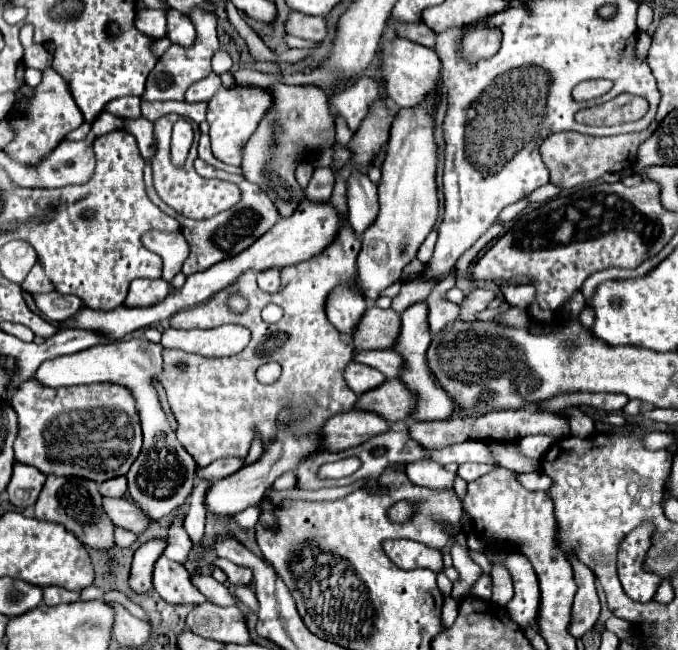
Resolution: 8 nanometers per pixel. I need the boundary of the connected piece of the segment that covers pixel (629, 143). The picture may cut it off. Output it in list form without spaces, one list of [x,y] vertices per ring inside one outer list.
[[[649,125],[645,131],[615,135],[615,137],[589,137],[589,135],[571,133],[571,131],[555,133],[541,143],[539,151],[541,151],[543,163],[551,171],[551,183],[561,189],[567,189],[573,185],[597,181],[603,173],[621,173],[631,169],[631,163],[637,159],[637,147],[645,139],[649,139],[653,131],[655,131],[655,125]]]

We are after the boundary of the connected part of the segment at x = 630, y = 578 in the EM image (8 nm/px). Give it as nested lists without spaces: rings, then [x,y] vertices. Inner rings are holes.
[[[645,523],[633,529],[619,547],[619,561],[617,561],[619,581],[627,597],[639,603],[651,601],[657,587],[661,585],[661,579],[655,573],[643,571],[643,559],[651,545],[651,533],[653,525]]]

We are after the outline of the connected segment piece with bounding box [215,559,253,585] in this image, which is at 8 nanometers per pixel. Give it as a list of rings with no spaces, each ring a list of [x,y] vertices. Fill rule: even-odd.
[[[215,559],[215,567],[221,567],[227,573],[227,577],[229,577],[229,581],[233,585],[249,585],[249,583],[253,583],[253,571],[249,571],[245,567],[237,567],[229,559]]]

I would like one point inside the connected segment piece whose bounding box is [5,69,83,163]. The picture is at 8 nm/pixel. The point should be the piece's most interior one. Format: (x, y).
(52, 114)

